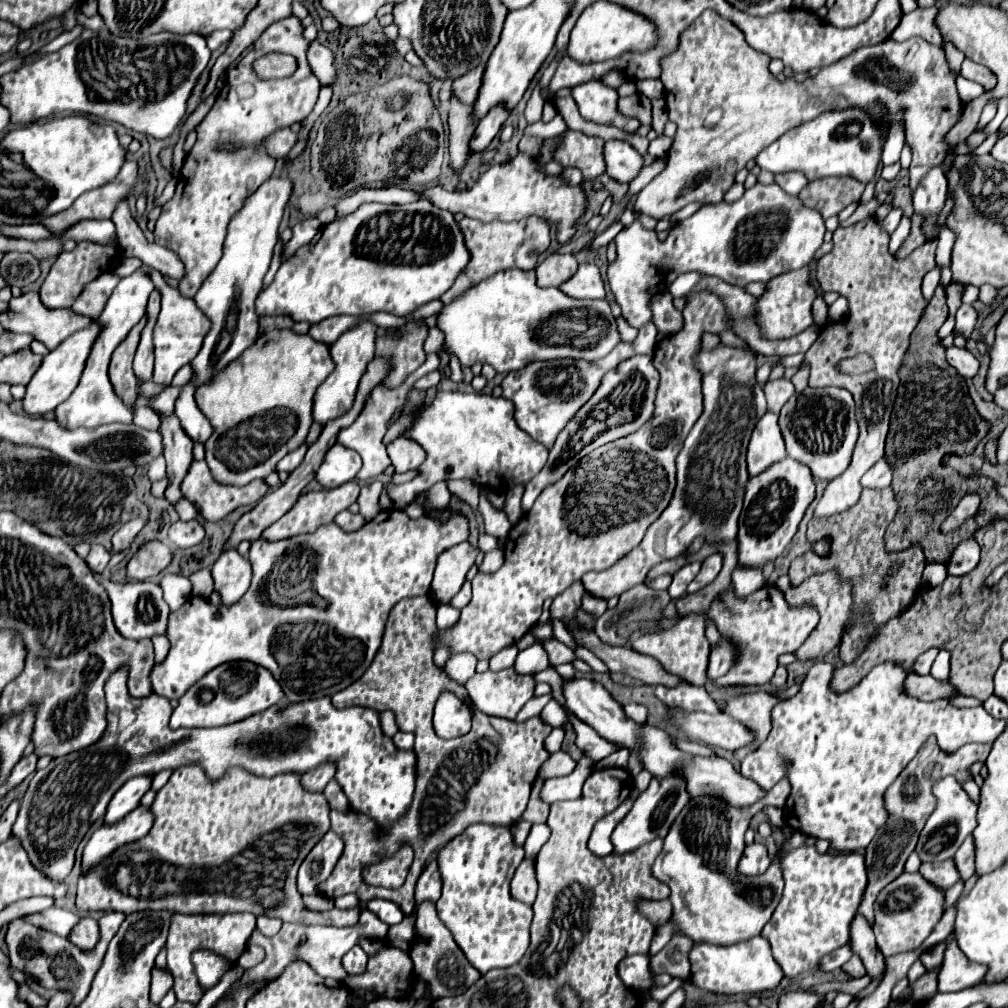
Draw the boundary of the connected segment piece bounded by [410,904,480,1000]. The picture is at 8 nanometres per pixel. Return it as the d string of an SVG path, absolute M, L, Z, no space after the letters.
M422 904L418 908L418 920L416 920L416 940L412 942L410 958L414 962L414 972L420 980L428 980L432 984L432 998L442 996L456 996L466 992L478 978L480 972L466 960L458 944L454 942L450 930L440 922L436 916L434 904Z

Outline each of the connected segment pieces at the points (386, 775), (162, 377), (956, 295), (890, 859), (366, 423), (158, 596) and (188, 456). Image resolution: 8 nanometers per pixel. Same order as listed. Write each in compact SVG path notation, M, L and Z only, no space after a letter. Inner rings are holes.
M120 668L106 682L108 726L106 726L104 736L98 740L98 744L92 744L92 748L84 748L80 752L60 756L52 760L46 768L36 770L22 798L20 814L12 828L12 836L16 836L22 842L22 848L26 850L30 862L40 872L44 872L44 876L48 876L50 880L64 882L64 878L70 874L74 866L74 854L76 854L80 840L84 838L88 828L98 818L104 816L106 806L116 790L120 790L130 778L154 776L160 770L176 770L188 764L200 766L210 780L220 780L232 766L256 770L256 776L272 778L284 772L304 774L312 768L318 768L320 764L336 764L336 782L344 790L350 808L358 814L372 816L382 828L390 828L396 820L408 814L408 808L412 804L416 754L412 750L396 748L392 738L384 736L380 728L380 712L372 708L358 708L358 706L334 708L330 702L332 702L330 696L324 696L324 698L314 698L314 700L296 702L296 704L290 704L290 702L274 704L260 714L254 714L250 718L244 718L228 726L170 730L168 726L168 720L172 714L170 702L158 694L148 694L142 698L128 696L126 668ZM124 710L132 712L132 720L130 718L122 720Z
M142 264L140 269L148 273L151 280L155 284L155 288L160 290L162 294L162 310L160 310L160 316L158 316L158 322L156 322L156 328L154 328L154 352L156 352L156 364L154 364L154 382L158 384L170 384L174 374L188 362L192 362L196 358L196 352L200 352L200 344L204 342L204 336L208 334L208 316L204 316L198 308L196 308L196 302L190 300L190 298L184 298L176 288L168 286L166 280L162 278L155 269Z
M958 282L950 284L950 286L948 286L948 290L946 290L946 294L948 294L948 308L950 308L950 316L954 316L954 314L956 314L956 310L960 308L960 296L962 296L962 284L958 284Z
M930 738L924 748L920 750L920 756L916 756L898 776L898 780L892 784L892 788L886 790L884 800L886 800L886 808L890 812L888 822L884 824L884 828L880 828L880 832L876 832L874 840L868 844L866 848L866 866L868 866L868 888L862 900L862 906L858 912L868 920L870 927L874 925L874 900L880 894L880 890L890 884L896 876L900 876L904 872L904 862L906 858L914 852L918 836L928 820L928 816L934 812L936 808L936 796L932 796L932 788L934 784L944 778L944 776L956 776L956 780L960 780L960 784L966 784L968 780L972 780L972 772L970 766L974 762L980 762L988 756L990 752L990 744L966 744L962 748L958 748L956 752L944 752L934 738Z
M428 354L426 362L424 362L412 376L408 376L406 382L400 384L398 388L390 390L390 388L384 388L382 384L378 384L378 386L370 392L370 396L368 396L368 400L366 400L360 416L358 416L348 428L342 428L342 430L338 432L338 442L344 444L344 446L348 446L348 448L352 448L352 450L356 450L356 452L362 456L362 462L364 462L364 464L362 464L362 470L358 472L358 476L356 476L358 480L374 478L374 476L382 474L382 472L390 466L390 456L388 456L386 446L384 446L384 442L382 442L386 430L390 428L390 420L392 420L394 416L398 416L398 414L402 412L402 408L408 404L408 392L412 390L414 382L416 382L418 378L426 376L428 372L436 370L438 366L440 366L440 356L438 356L438 354Z
M94 572L96 580L106 588L110 602L112 602L112 616L118 632L124 638L140 640L140 638L152 638L154 634L164 634L166 632L166 620L170 614L168 604L162 600L162 588L154 582L126 582L118 584L112 582L110 578L104 578L102 574Z
M176 414L160 416L160 434L164 438L166 450L166 464L168 464L168 488L166 488L166 500L174 504L178 498L182 498L180 482L186 476L190 462L192 462L192 440L184 436L184 428L180 428L180 420L176 420Z

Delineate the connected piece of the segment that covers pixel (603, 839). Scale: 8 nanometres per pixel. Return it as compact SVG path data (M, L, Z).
M632 789L630 796L625 799L612 814L604 816L602 820L596 822L594 830L592 830L592 836L590 836L590 842L588 842L588 848L596 854L596 856L608 856L612 852L612 842L610 842L610 834L612 830L616 828L616 824L624 818L624 814L628 814L628 810L632 808L635 800L640 795L637 789Z

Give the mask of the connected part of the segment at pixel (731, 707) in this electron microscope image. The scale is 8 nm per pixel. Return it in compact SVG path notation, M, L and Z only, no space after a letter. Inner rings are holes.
M762 692L734 694L728 696L724 712L746 728L752 728L752 732L756 732L756 744L762 744L770 732L770 710L776 702L778 698Z

